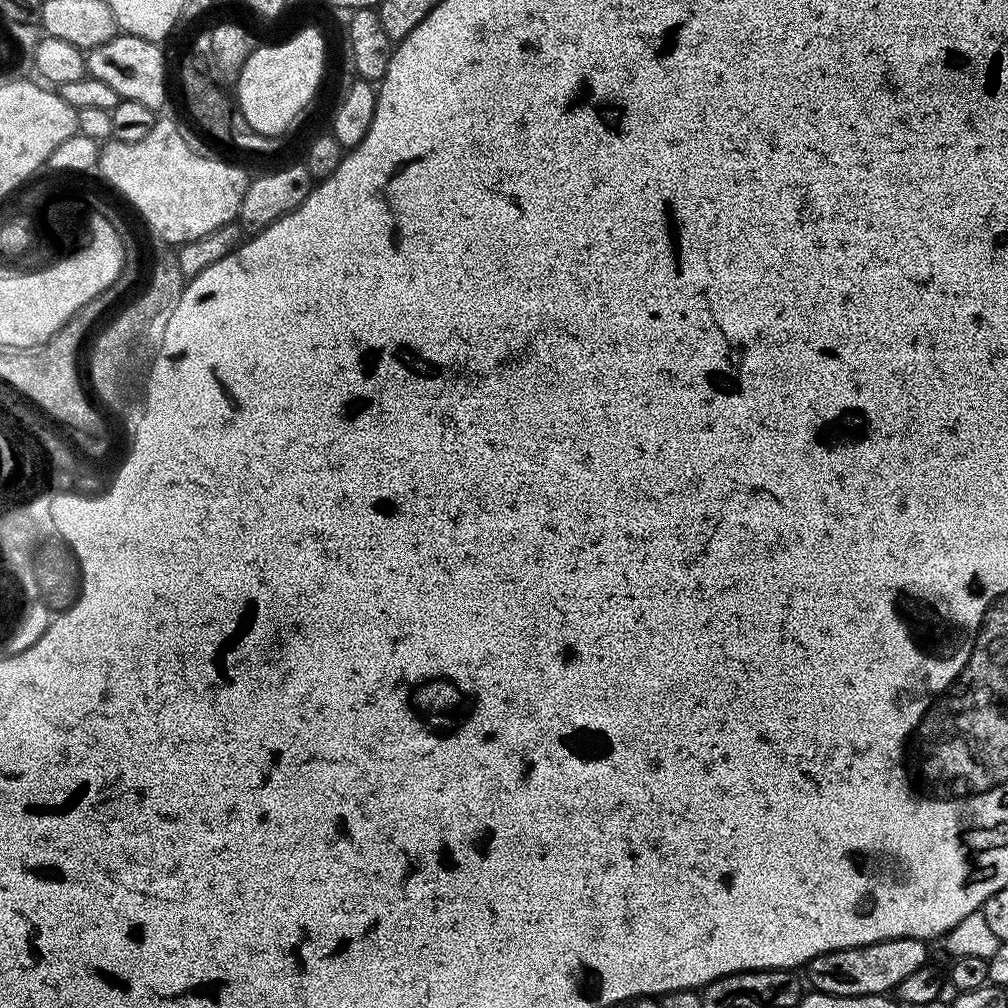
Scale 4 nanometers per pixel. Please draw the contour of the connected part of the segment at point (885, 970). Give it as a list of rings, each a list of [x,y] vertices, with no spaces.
[[[890,938],[857,948],[818,954],[803,965],[802,972],[806,980],[808,975],[807,983],[817,992],[839,996],[882,996],[895,990],[907,976],[914,974],[914,970],[929,963],[928,948],[929,945],[922,940]]]

